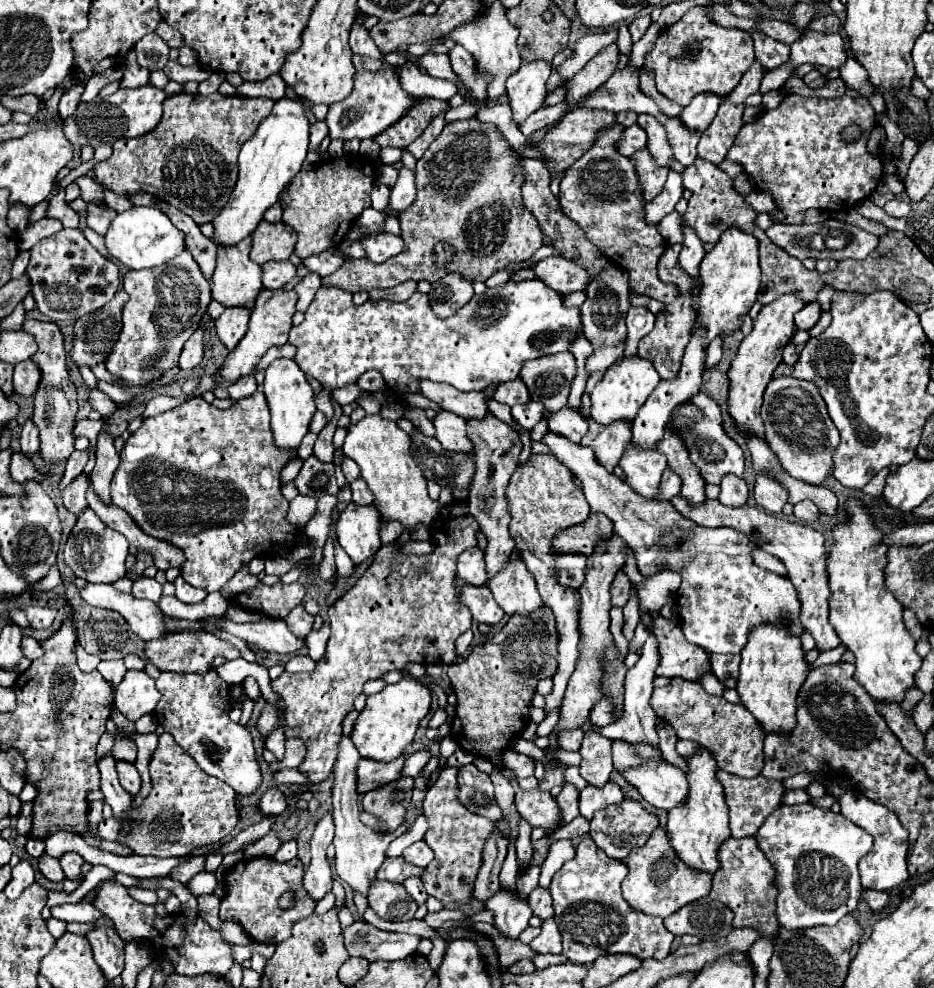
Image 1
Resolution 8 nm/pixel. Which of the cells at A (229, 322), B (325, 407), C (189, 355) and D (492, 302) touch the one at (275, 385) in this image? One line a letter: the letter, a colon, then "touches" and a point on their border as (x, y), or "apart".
A: apart
B: touches (314, 403)
C: apart
D: touches (299, 366)

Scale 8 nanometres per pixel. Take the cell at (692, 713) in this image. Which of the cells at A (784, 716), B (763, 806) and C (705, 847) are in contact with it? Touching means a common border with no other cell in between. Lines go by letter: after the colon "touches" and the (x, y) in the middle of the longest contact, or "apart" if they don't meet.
A: touches (754, 718)
B: touches (736, 774)
C: touches (711, 755)

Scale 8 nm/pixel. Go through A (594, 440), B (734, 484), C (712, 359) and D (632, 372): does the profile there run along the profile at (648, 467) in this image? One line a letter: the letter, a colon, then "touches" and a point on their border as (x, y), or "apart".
A: touches (623, 453)
B: apart
C: apart
D: apart

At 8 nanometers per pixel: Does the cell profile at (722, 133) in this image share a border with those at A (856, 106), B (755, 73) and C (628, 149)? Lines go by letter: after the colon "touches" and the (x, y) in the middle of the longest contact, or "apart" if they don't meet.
A: touches (734, 141)
B: touches (734, 101)
C: apart

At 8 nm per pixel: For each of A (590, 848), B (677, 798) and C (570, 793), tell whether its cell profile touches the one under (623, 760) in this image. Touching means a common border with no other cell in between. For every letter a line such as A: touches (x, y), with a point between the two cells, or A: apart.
A: apart
B: touches (639, 755)
C: apart

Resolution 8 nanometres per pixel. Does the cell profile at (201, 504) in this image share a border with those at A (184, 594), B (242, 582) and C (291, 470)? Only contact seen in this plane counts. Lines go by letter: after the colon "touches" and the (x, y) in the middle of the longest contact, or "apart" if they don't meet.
A: touches (192, 585)
B: touches (232, 575)
C: touches (280, 471)

